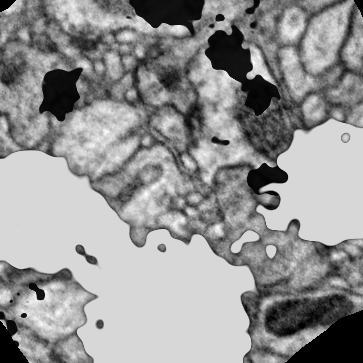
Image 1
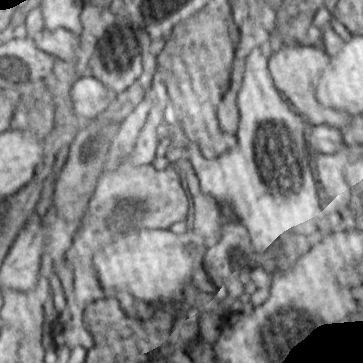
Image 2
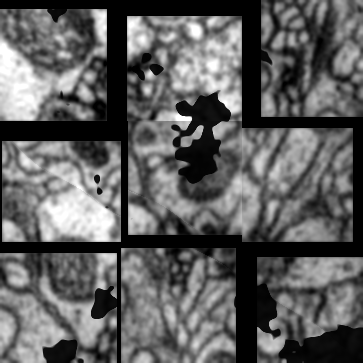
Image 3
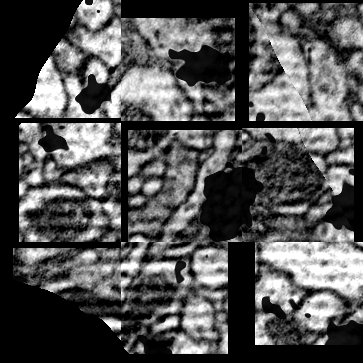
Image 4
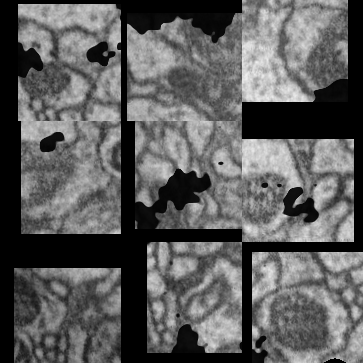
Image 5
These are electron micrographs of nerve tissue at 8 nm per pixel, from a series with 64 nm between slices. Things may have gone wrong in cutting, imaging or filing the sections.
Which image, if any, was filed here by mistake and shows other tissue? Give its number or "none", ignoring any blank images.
none

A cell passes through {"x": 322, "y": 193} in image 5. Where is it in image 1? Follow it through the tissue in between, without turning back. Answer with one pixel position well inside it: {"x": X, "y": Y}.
{"x": 313, "y": 110}

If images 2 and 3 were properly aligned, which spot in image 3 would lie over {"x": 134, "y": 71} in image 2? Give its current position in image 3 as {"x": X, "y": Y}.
{"x": 207, "y": 350}

